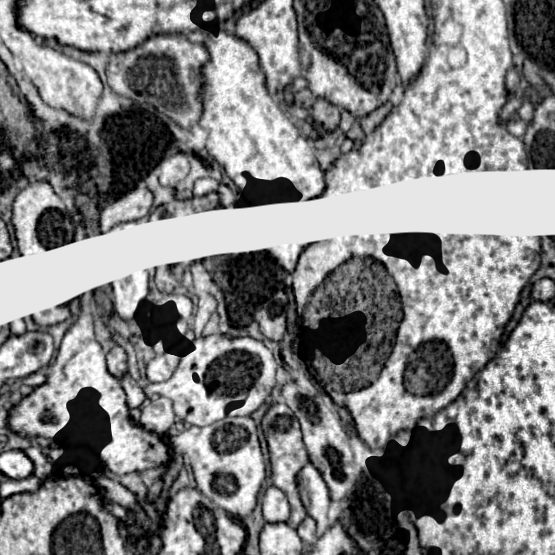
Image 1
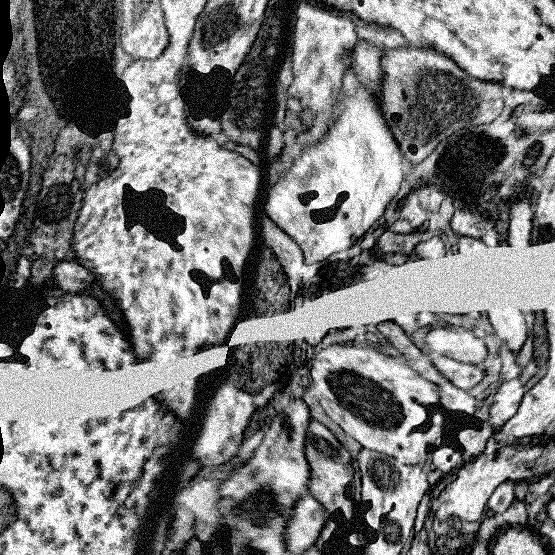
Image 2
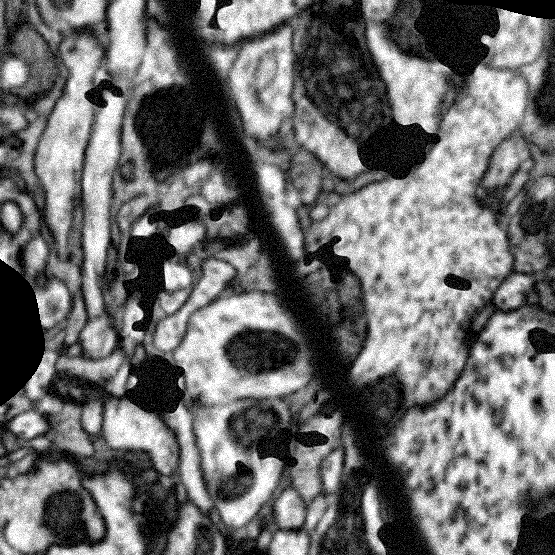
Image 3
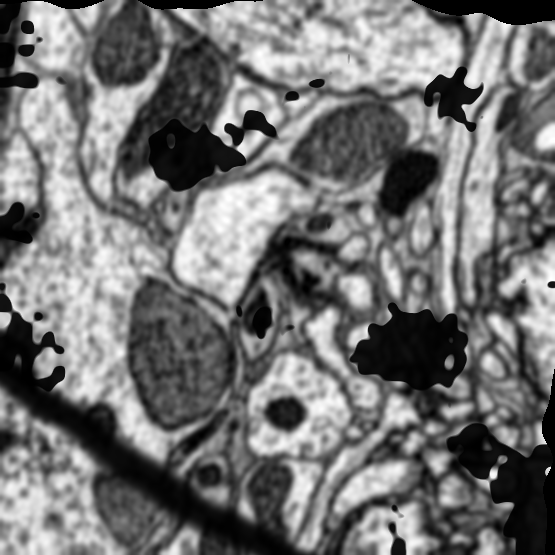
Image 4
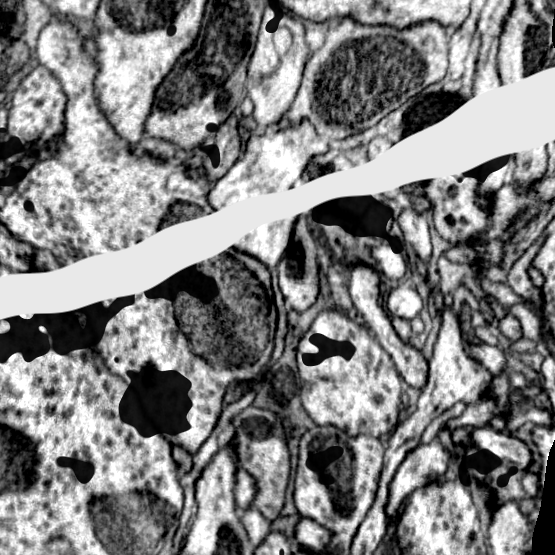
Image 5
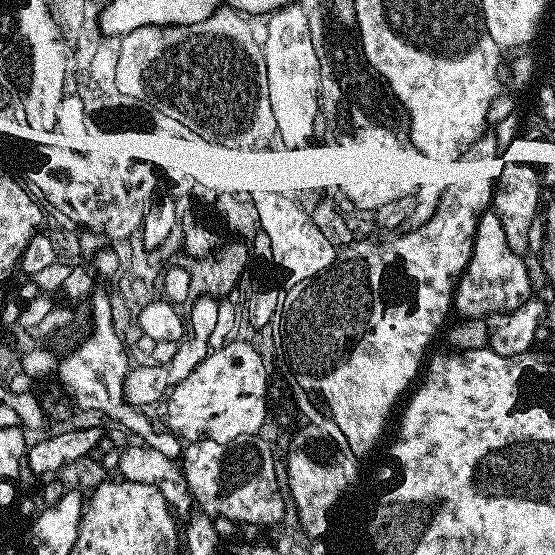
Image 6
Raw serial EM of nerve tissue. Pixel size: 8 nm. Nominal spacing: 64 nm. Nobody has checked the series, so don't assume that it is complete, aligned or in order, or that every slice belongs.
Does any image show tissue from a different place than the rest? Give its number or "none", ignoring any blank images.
none

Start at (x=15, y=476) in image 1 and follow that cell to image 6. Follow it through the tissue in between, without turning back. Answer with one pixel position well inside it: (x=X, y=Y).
(x=51, y=456)

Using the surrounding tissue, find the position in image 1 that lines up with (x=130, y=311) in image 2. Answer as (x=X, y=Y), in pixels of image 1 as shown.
(x=498, y=317)

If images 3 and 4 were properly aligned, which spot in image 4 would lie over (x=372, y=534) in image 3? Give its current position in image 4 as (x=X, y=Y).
(x=190, y=539)

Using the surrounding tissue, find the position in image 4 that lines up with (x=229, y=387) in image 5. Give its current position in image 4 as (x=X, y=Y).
(x=183, y=437)

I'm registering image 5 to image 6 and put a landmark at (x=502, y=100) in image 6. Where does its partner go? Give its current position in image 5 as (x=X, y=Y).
(x=78, y=72)

